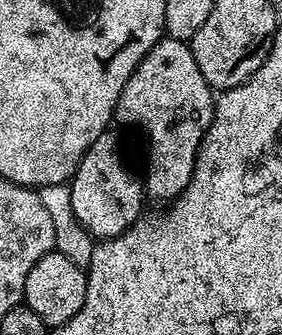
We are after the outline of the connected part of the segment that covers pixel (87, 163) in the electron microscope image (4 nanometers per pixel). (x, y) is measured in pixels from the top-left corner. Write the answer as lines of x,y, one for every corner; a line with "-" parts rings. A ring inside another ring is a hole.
104,134
97,138
97,142
93,142
93,146
83,155
78,170
69,181
75,221
93,238
99,240
120,236
144,215
144,177
140,169
138,172
131,165
131,160
123,153
118,138
111,135

